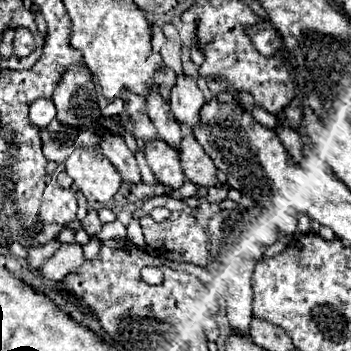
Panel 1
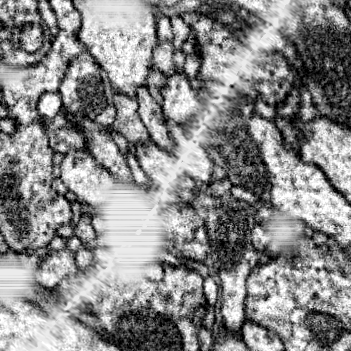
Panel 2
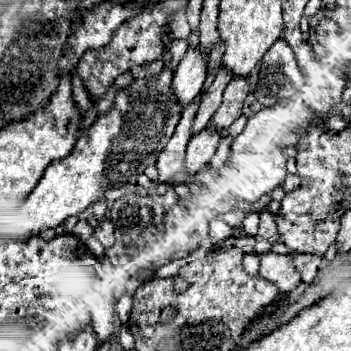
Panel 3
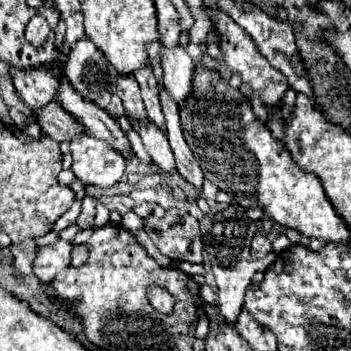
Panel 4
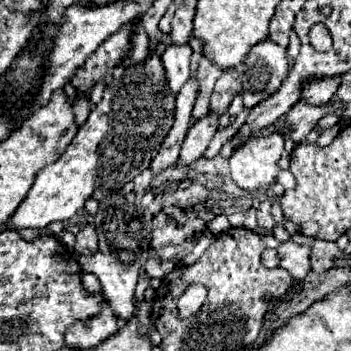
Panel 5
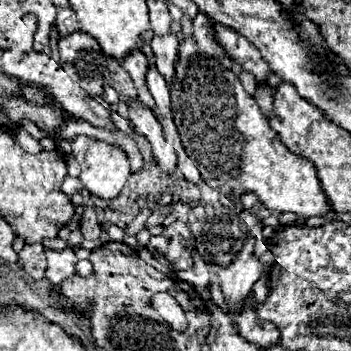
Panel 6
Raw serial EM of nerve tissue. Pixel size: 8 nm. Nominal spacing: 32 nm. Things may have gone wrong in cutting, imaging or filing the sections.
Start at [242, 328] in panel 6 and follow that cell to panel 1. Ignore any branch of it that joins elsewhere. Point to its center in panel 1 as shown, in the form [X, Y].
[272, 338]

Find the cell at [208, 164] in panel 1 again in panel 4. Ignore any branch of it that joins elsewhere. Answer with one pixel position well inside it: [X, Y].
[188, 168]

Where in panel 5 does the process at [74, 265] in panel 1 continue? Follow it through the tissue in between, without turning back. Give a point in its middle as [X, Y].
[293, 258]

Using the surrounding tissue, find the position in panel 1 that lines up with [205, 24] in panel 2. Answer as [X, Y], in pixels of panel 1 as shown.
[211, 17]

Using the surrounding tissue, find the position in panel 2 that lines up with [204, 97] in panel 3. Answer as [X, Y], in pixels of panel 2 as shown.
[156, 108]

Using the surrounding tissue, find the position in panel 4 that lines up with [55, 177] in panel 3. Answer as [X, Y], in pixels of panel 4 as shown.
[310, 191]

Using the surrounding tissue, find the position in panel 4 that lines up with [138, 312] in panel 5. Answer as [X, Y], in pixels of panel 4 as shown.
[216, 308]

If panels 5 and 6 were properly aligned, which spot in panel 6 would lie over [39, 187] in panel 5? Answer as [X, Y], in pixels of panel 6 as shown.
[310, 178]

